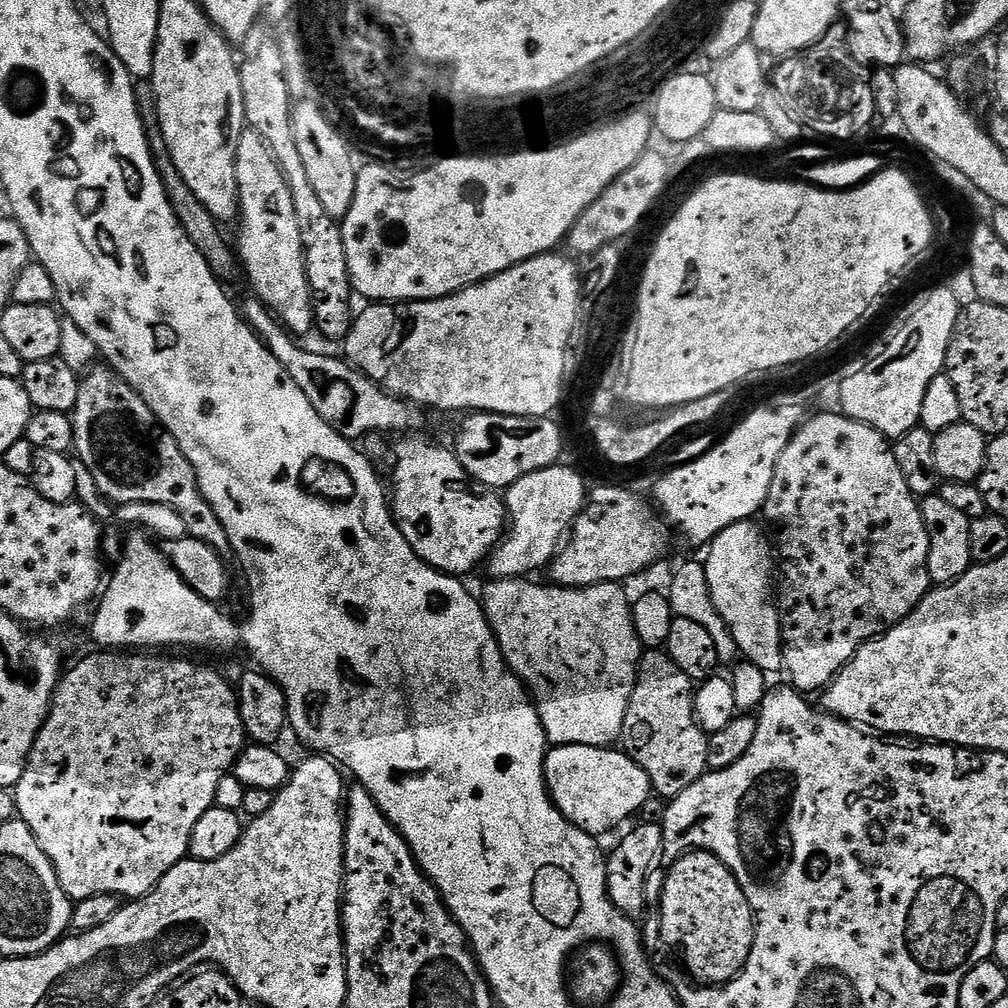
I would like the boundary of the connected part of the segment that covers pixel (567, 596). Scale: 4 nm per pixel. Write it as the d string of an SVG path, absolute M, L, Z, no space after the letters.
M528 578L493 579L484 588L482 603L488 624L496 635L504 661L528 689L542 718L549 745L577 744L606 748L620 740L626 722L626 706L636 685L636 669L642 645L634 630L630 596L619 583L585 588L543 588Z

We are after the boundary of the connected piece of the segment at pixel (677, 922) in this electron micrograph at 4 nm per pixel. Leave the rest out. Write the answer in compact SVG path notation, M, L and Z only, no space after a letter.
M693 850L669 865L661 887L661 941L682 950L689 977L695 983L727 984L749 960L756 937L752 907L733 872L716 855Z

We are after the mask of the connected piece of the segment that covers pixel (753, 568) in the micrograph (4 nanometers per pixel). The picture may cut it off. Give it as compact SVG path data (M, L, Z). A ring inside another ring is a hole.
M739 520L726 526L726 530L707 545L708 560L703 561L703 566L714 606L718 614L722 614L739 655L747 663L758 666L758 670L773 674L784 667L784 646L780 643L781 609L774 599L774 580L772 584L774 548L769 533L761 528L752 520Z

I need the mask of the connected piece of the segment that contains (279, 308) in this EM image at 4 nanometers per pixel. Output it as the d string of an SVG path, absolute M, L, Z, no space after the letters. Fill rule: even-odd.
M245 130L238 142L238 158L236 159L238 170L238 184L240 190L240 244L238 243L238 255L242 265L243 275L248 275L252 283L255 295L266 307L272 309L277 320L297 337L313 331L312 295L310 294L310 282L306 278L306 262L304 261L304 247L302 246L302 234L298 230L298 214L294 206L294 198L290 192L290 186L270 146L257 132Z

